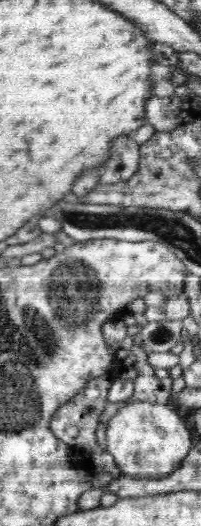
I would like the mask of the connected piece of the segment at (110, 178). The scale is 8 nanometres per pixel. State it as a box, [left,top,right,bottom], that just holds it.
[98,136,140,184]

